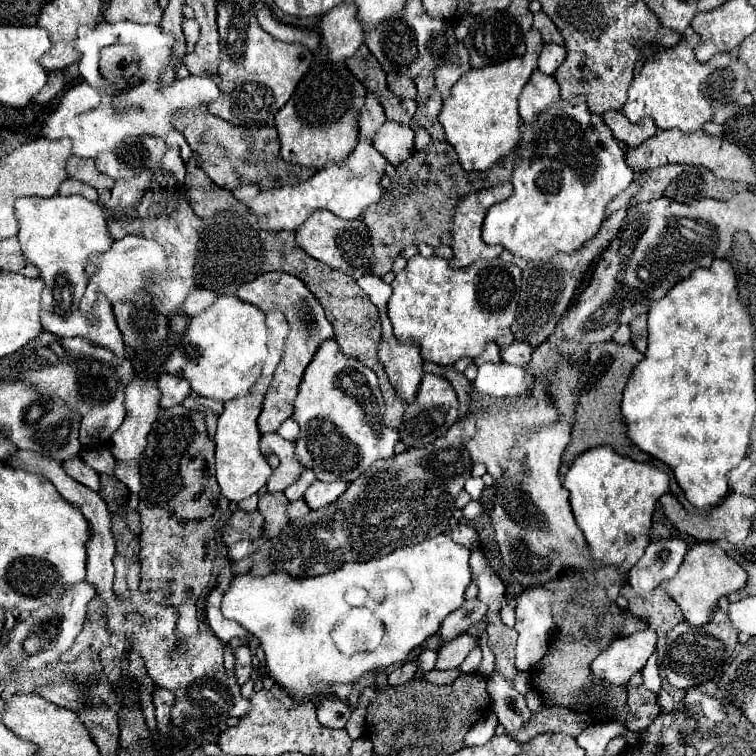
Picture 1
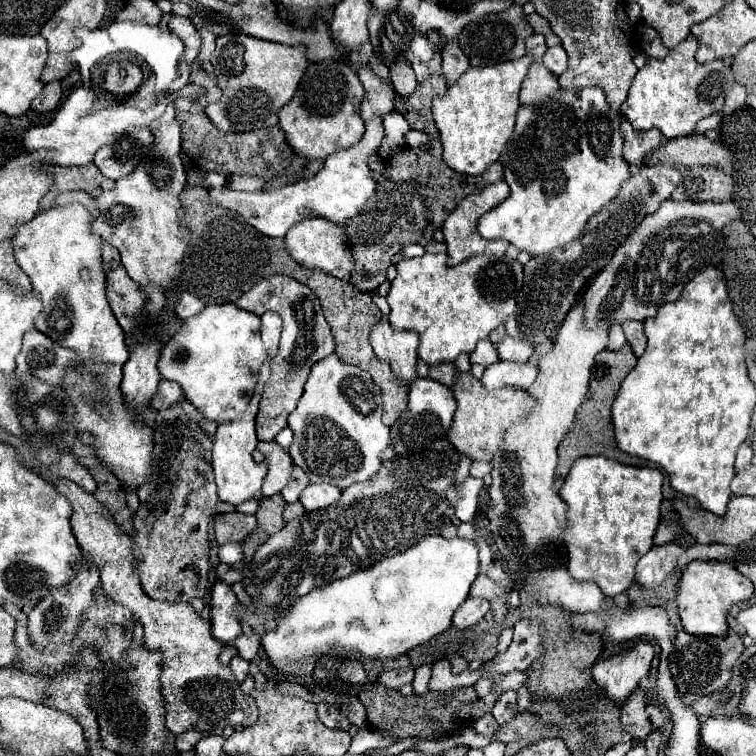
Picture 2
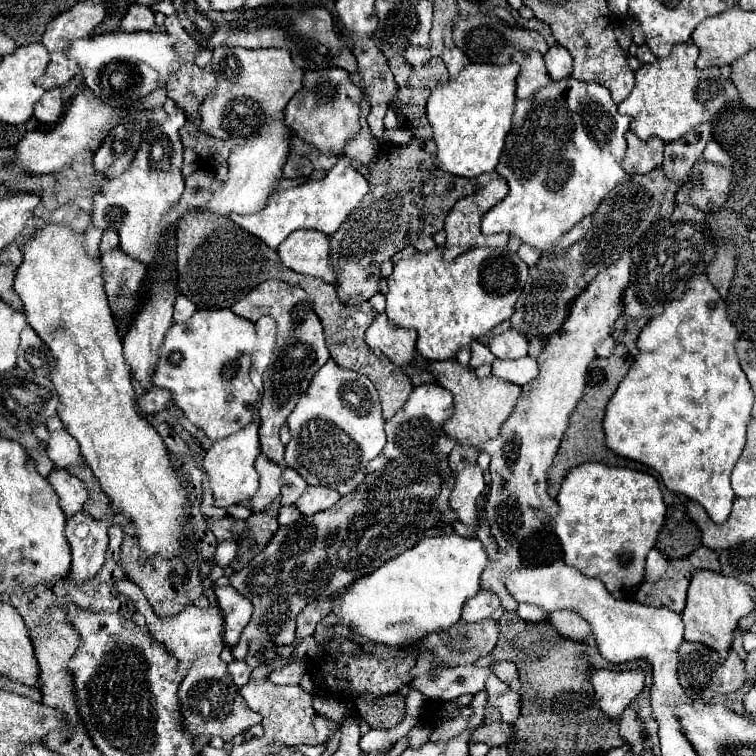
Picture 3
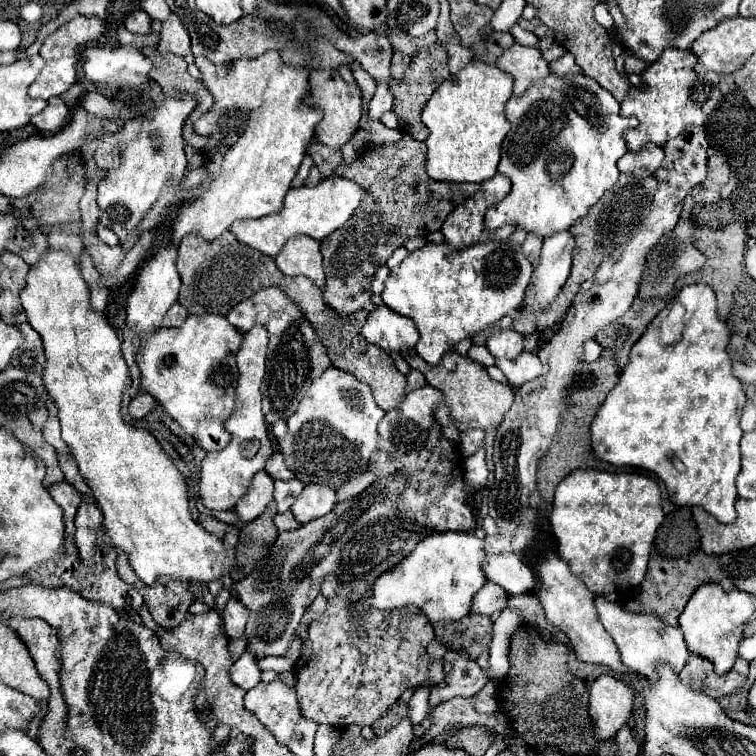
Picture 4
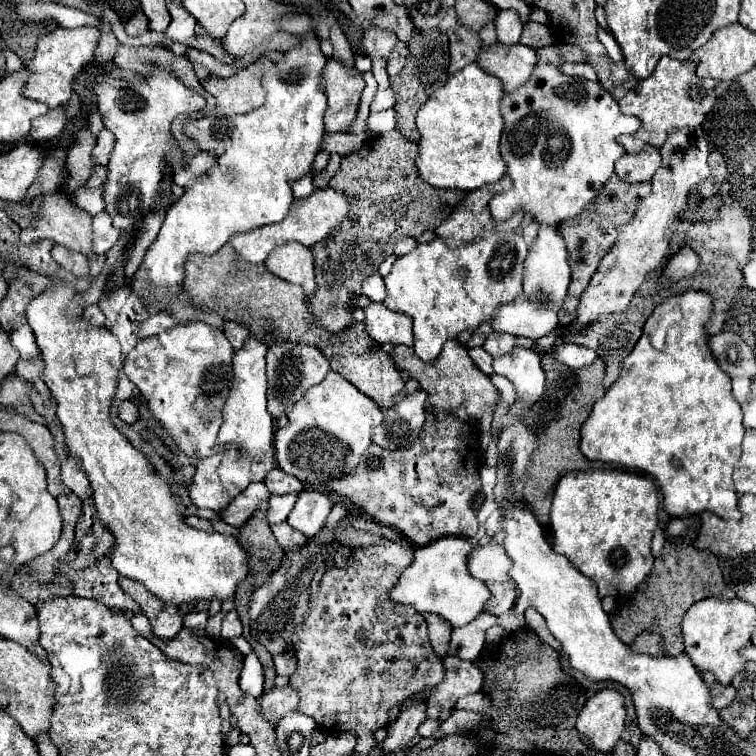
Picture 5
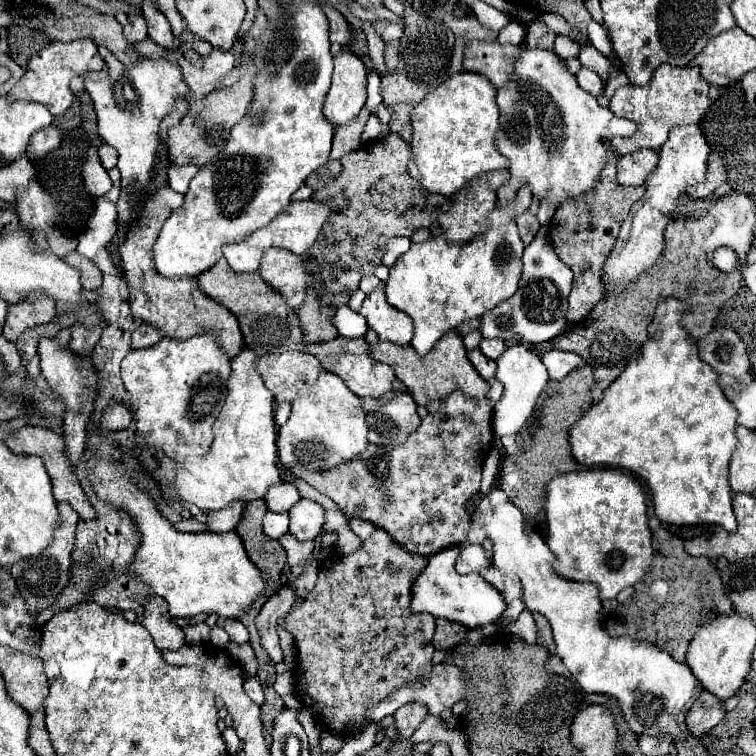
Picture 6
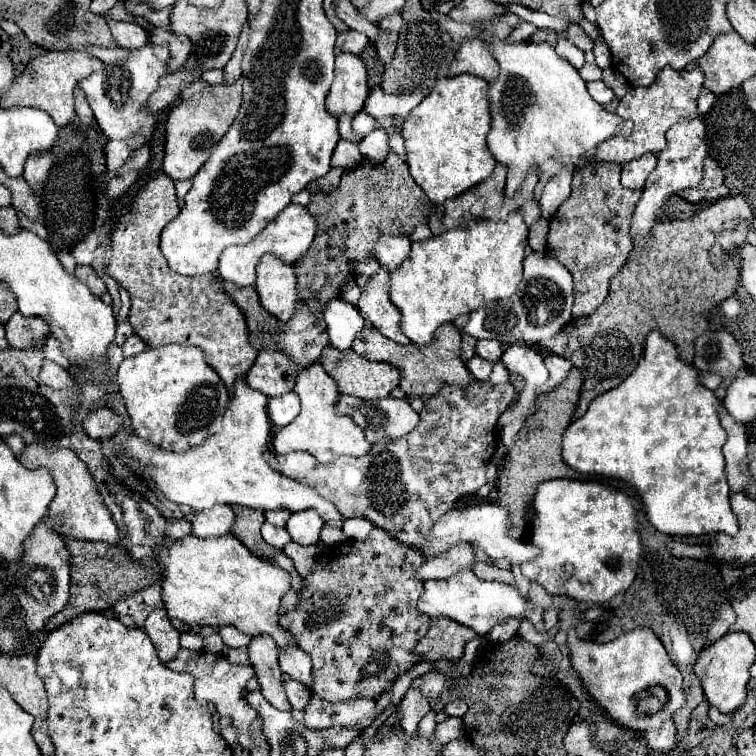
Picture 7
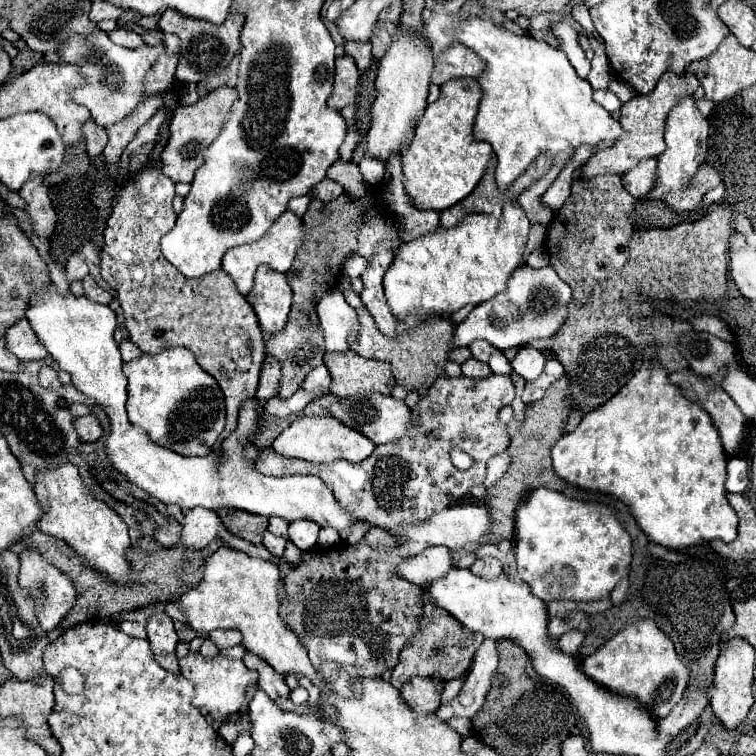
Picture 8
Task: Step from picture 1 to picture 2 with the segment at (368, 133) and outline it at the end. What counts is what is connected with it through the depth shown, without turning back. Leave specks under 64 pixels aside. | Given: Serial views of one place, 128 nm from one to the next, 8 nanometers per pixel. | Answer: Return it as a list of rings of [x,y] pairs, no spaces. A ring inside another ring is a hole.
[[[366,66],[358,68],[358,78],[364,86],[364,100],[362,100],[364,122],[394,110],[394,88],[390,82],[384,82],[378,74],[374,74]]]

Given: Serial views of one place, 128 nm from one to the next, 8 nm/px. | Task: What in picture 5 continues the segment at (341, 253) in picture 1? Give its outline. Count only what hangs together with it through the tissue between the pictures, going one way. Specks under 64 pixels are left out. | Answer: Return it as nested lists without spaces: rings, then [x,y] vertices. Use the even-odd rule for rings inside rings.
[[[298,242],[282,244],[270,252],[270,256],[266,258],[264,264],[270,274],[274,274],[290,284],[302,286],[306,296],[312,296],[312,292],[316,290],[314,258],[312,258],[310,248],[306,248]]]

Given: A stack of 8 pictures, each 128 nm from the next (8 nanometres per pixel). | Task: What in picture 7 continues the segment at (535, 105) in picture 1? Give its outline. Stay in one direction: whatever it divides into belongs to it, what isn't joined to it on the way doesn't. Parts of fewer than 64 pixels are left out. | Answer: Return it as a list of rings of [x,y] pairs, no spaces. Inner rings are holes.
[[[478,38],[464,40],[456,52],[454,62],[448,68],[448,76],[458,74],[472,74],[484,80],[494,80],[498,76],[498,62],[490,50],[486,50],[486,44]]]

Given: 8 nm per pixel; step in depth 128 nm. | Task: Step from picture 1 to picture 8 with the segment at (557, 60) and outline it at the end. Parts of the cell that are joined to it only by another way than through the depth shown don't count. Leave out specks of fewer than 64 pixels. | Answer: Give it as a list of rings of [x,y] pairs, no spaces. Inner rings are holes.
[[[596,90],[596,92],[594,92],[594,100],[596,100],[602,108],[606,108],[608,112],[620,110],[620,106],[622,106],[622,102],[618,100],[618,96],[616,96],[614,92],[610,92],[610,90]]]

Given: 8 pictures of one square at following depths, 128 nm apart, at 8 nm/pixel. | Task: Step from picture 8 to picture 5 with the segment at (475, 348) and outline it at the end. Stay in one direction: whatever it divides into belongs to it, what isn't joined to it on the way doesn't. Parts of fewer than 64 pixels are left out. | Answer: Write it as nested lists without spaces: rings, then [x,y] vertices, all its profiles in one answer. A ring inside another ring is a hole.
[[[492,332],[492,334],[486,338],[486,342],[484,342],[482,348],[484,348],[490,356],[496,358],[496,356],[502,356],[502,354],[510,352],[514,346],[516,346],[516,338],[514,338],[514,336]]]

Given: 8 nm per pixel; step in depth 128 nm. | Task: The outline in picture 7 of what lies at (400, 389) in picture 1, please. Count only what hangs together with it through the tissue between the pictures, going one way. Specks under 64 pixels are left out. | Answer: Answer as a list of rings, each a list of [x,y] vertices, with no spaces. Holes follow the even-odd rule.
[[[384,266],[362,288],[358,310],[386,338],[398,342],[398,308],[388,298],[388,270]]]

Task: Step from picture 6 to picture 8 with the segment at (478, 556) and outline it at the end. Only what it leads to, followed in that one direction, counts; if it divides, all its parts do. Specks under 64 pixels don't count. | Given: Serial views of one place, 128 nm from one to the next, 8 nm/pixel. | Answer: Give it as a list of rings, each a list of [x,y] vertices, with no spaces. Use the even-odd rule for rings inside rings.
[[[428,548],[418,556],[404,558],[396,566],[396,574],[416,586],[426,586],[436,578],[442,578],[452,568],[452,552],[444,548]]]

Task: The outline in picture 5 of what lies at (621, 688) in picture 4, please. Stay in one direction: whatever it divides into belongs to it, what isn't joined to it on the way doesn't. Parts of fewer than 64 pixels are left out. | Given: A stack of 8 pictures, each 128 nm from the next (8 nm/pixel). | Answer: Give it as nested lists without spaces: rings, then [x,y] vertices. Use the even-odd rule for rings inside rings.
[[[606,688],[586,702],[576,720],[576,730],[590,740],[594,750],[608,754],[620,740],[624,720],[626,710],[622,694]]]

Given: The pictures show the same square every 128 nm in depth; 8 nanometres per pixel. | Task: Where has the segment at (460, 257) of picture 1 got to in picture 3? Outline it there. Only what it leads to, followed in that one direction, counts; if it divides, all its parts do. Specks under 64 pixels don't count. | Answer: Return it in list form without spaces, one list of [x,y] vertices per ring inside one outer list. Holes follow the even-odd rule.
[[[500,176],[492,178],[482,190],[456,202],[454,210],[446,216],[446,248],[444,260],[454,260],[474,246],[486,246],[486,236],[480,230],[482,216],[508,194],[508,182]]]

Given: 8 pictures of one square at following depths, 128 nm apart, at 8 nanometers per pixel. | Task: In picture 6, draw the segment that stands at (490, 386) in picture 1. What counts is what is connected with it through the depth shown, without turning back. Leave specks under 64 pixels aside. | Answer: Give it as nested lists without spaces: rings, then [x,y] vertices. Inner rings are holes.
[[[522,344],[510,346],[496,360],[496,364],[498,364],[496,378],[504,384],[504,394],[502,394],[502,400],[496,402],[496,406],[494,406],[492,430],[496,436],[506,436],[506,434],[518,432],[524,426],[524,422],[528,420],[528,416],[532,414],[536,400],[548,382],[548,372],[546,372],[546,366],[542,364],[542,360],[530,348],[526,348]]]

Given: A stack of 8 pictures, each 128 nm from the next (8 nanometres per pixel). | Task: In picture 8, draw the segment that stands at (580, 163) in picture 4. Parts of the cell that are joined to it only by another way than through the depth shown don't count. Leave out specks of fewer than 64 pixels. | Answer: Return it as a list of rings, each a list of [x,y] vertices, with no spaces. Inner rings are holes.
[[[466,18],[454,24],[454,38],[474,50],[478,58],[484,60],[484,72],[476,78],[482,98],[474,126],[474,138],[488,142],[498,158],[496,164],[496,182],[504,190],[514,182],[524,168],[528,168],[536,156],[550,154],[558,156],[566,150],[578,148],[582,144],[600,144],[600,142],[614,142],[622,136],[622,126],[614,120],[600,104],[592,100],[592,86],[582,80],[572,64],[568,62],[566,54],[560,48],[552,48],[544,40],[534,40],[532,36],[518,36],[502,26],[496,26],[490,18]]]

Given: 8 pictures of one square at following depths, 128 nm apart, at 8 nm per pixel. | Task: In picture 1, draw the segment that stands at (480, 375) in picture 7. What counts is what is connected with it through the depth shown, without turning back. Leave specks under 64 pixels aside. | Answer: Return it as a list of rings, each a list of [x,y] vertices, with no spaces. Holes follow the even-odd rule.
[[[488,342],[486,348],[484,348],[484,352],[482,352],[478,358],[474,358],[474,364],[476,364],[476,366],[482,366],[482,364],[486,364],[486,362],[492,362],[492,364],[502,362],[502,360],[500,360],[500,348],[498,348],[496,342]]]

